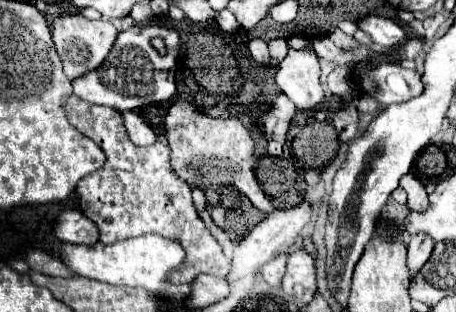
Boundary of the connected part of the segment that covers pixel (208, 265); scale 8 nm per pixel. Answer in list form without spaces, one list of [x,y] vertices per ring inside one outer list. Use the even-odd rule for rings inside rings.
[[[74,94],[66,102],[66,114],[76,130],[98,142],[106,152],[102,170],[84,176],[76,188],[80,196],[80,208],[92,222],[96,222],[102,244],[114,244],[118,240],[142,236],[148,232],[176,240],[186,250],[186,262],[172,272],[172,278],[168,278],[172,284],[190,284],[200,274],[226,276],[230,272],[228,258],[222,254],[220,244],[206,230],[192,204],[190,188],[172,174],[170,150],[166,144],[132,144],[118,110],[110,106],[88,104]]]

